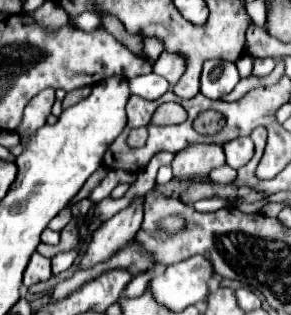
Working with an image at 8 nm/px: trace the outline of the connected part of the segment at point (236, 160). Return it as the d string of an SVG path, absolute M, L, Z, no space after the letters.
M249 136L235 138L235 140L227 142L223 148L225 148L227 164L229 164L231 168L241 168L241 166L245 166L245 164L253 158L253 152L255 152L253 140L251 140Z

